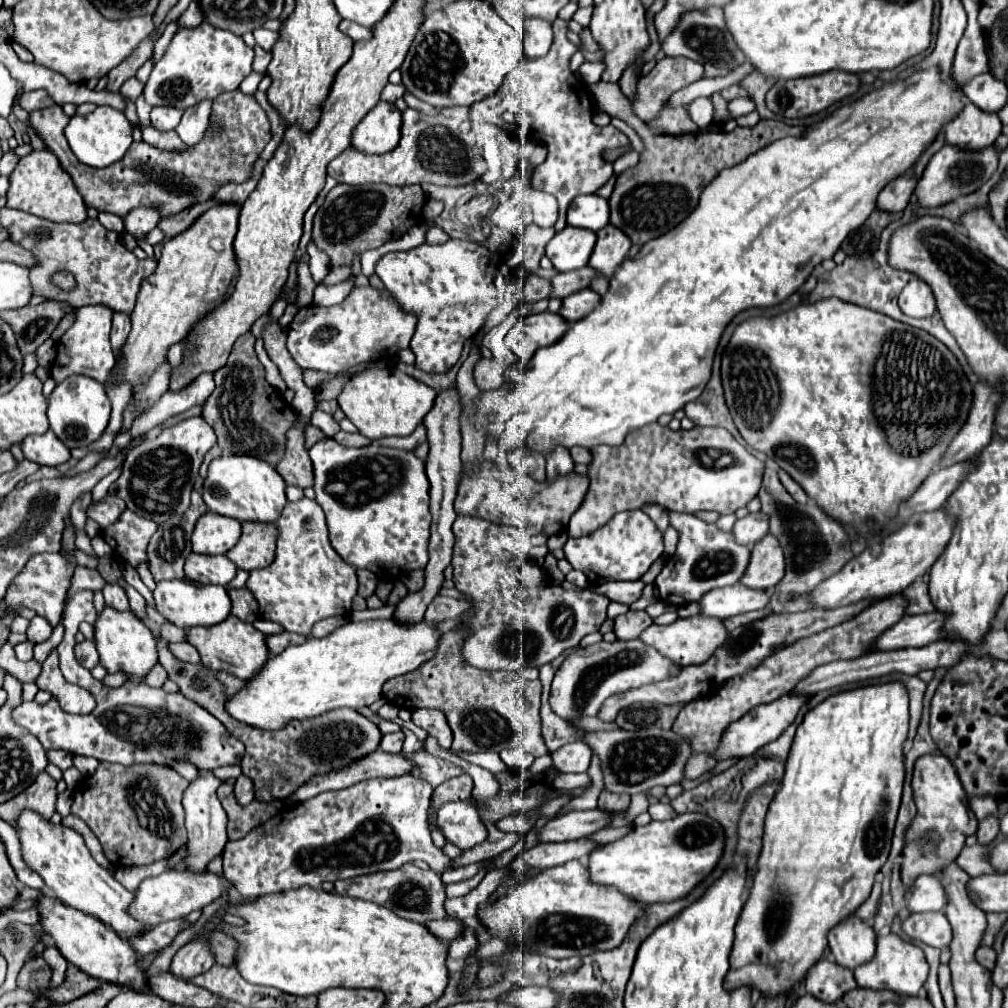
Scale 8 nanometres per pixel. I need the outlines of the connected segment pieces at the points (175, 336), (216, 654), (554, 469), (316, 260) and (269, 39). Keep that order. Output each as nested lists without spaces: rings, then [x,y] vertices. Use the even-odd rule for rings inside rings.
[[[217,205],[209,209],[191,229],[163,243],[163,255],[157,261],[155,273],[143,281],[137,295],[135,309],[131,313],[131,333],[123,347],[123,359],[117,367],[117,379],[125,379],[137,385],[149,377],[149,373],[167,359],[167,349],[173,343],[183,341],[189,333],[189,325],[205,315],[209,309],[225,301],[233,279],[237,277],[233,239],[237,233],[239,207]],[[211,239],[221,239],[221,247],[213,249]]]
[[[229,615],[227,621],[223,621],[221,625],[213,625],[209,629],[189,629],[187,639],[199,651],[205,667],[209,667],[213,671],[227,671],[245,681],[253,679],[261,671],[265,661],[269,659],[265,635],[261,631],[257,631],[253,625],[235,619],[233,615]]]
[[[561,445],[553,447],[547,455],[547,479],[555,479],[557,475],[569,473],[569,469],[573,469],[573,459],[569,455],[569,451]]]
[[[309,241],[309,245],[307,245],[307,253],[309,253],[309,269],[311,269],[311,277],[313,277],[313,281],[319,285],[323,279],[325,279],[325,275],[329,273],[329,255],[325,253],[325,251],[321,251],[313,241]]]
[[[265,27],[255,29],[255,31],[253,31],[253,35],[255,35],[255,39],[257,39],[257,45],[259,45],[259,47],[263,47],[265,51],[271,51],[271,49],[273,49],[273,45],[275,45],[275,41],[279,39],[279,33],[269,31],[269,29],[265,29]]]

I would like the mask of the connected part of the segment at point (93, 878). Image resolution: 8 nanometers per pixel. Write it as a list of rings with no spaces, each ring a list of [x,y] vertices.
[[[25,811],[19,817],[19,839],[21,839],[25,863],[41,875],[41,879],[45,881],[51,895],[55,895],[55,899],[59,899],[67,907],[93,915],[123,939],[143,935],[145,931],[151,929],[149,925],[143,925],[141,921],[129,915],[129,905],[133,903],[135,893],[127,891],[107,869],[103,869],[91,857],[79,833],[75,833],[65,825],[55,827],[51,825],[51,821],[37,817],[37,813]]]

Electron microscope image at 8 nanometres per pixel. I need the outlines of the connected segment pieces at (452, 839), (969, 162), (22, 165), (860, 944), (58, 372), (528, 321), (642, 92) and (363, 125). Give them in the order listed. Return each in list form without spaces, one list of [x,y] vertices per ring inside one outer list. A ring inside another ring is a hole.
[[[469,801],[445,803],[439,809],[437,825],[441,827],[445,839],[461,851],[467,851],[487,839],[487,827],[477,821],[477,811]]]
[[[943,145],[927,163],[923,177],[919,179],[917,187],[915,187],[915,197],[917,203],[921,207],[941,207],[947,205],[951,201],[955,201],[957,197],[969,195],[973,191],[977,191],[997,169],[997,157],[999,153],[993,147],[981,149],[981,151],[963,151],[959,147],[949,147]]]
[[[33,151],[27,157],[21,157],[15,171],[11,173],[11,187],[7,191],[7,205],[11,209],[21,209],[25,213],[49,219],[49,221],[69,221],[81,223],[87,219],[85,203],[77,193],[69,175],[61,169],[57,157],[51,151]]]
[[[849,915],[829,931],[829,949],[835,961],[847,969],[855,969],[873,959],[877,933],[857,915]]]
[[[85,305],[75,309],[75,321],[59,339],[57,357],[53,367],[49,369],[49,377],[55,383],[61,383],[69,375],[85,375],[99,383],[107,383],[111,369],[115,367],[115,355],[109,343],[111,317],[113,317],[113,311],[105,305]]]
[[[545,311],[537,315],[527,315],[513,325],[513,329],[505,337],[505,343],[517,355],[519,363],[529,369],[535,351],[557,343],[567,329],[569,321],[565,321],[559,313]]]
[[[665,57],[657,61],[653,71],[639,79],[637,101],[633,109],[645,123],[659,117],[663,103],[685,85],[703,77],[703,65],[687,57]]]
[[[379,101],[353,131],[351,147],[367,155],[381,155],[395,149],[399,137],[401,111],[397,111],[397,107],[391,103]]]

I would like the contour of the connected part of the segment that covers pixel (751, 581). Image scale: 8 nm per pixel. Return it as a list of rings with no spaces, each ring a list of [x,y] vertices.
[[[765,535],[753,545],[749,567],[741,579],[745,587],[751,589],[769,589],[775,587],[785,575],[785,557],[783,549],[773,535]]]

